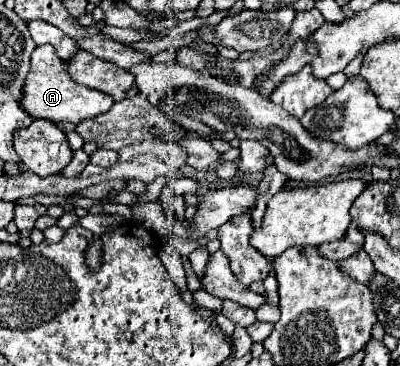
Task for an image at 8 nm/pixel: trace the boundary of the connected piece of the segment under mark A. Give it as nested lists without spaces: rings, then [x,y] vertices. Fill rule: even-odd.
[[[36,46],[30,58],[30,72],[28,72],[28,78],[24,78],[22,98],[20,98],[20,106],[32,118],[44,118],[56,124],[70,122],[76,126],[88,118],[96,118],[98,114],[104,114],[112,104],[114,100],[108,98],[108,94],[102,94],[72,82],[72,78],[64,72],[64,62],[56,58],[56,52],[52,50],[52,46]]]

